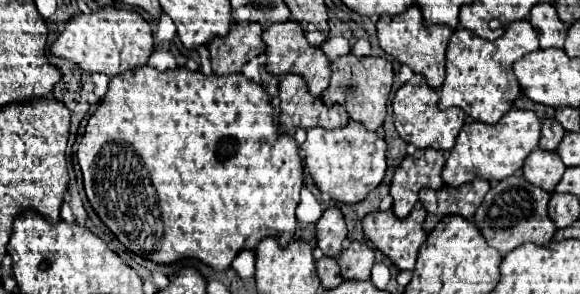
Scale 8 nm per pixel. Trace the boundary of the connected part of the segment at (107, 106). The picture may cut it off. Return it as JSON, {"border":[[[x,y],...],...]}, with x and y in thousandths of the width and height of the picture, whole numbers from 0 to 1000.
{"border":[[[247,224],[191,265],[184,327],[157,388],[147,463],[133,510],[133,544],[143,585],[143,633],[157,707],[222,857],[250,871],[260,891],[281,905],[302,898],[316,878],[336,878],[364,905],[367,918],[388,925],[416,850],[440,850],[443,830],[460,803],[484,823],[484,837],[495,837],[512,782],[509,707],[516,694],[516,653],[522,633],[522,551],[516,537],[509,476],[498,456],[484,456],[481,429],[474,422],[471,367],[460,340],[464,340],[460,313],[447,286],[426,272],[419,252],[353,259],[347,245],[322,245],[322,238],[271,245],[260,224]]]}

